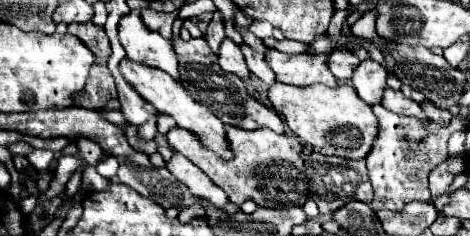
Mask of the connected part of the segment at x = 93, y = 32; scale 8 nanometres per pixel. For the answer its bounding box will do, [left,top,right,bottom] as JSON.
[68,23,110,63]

